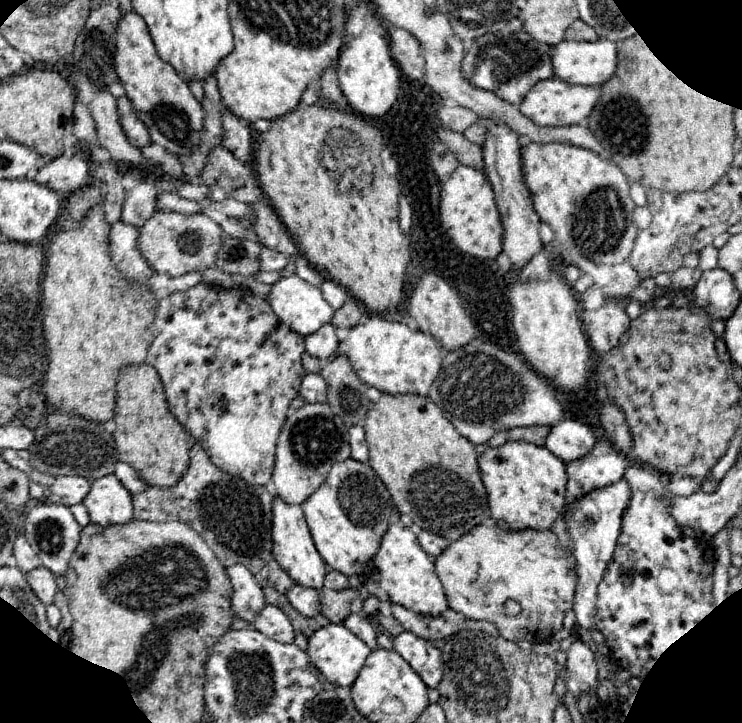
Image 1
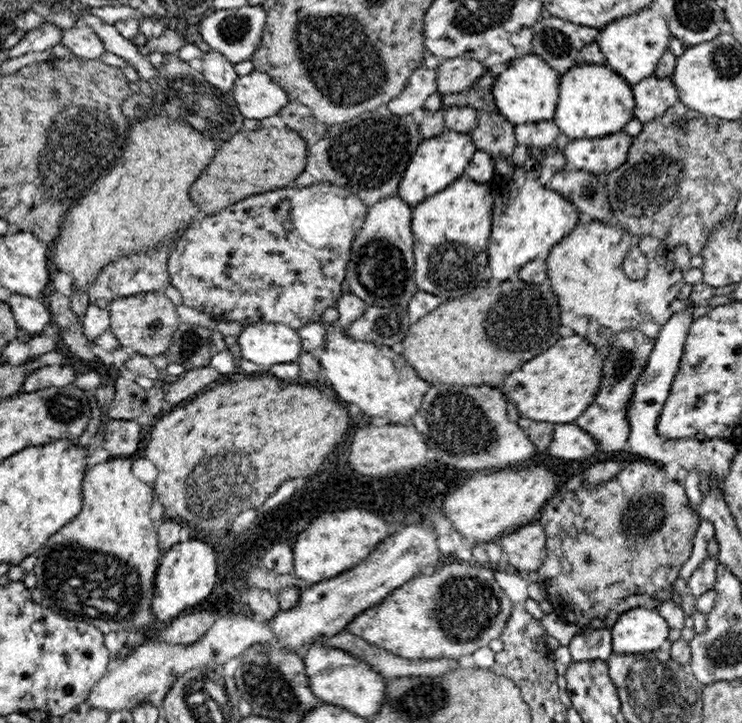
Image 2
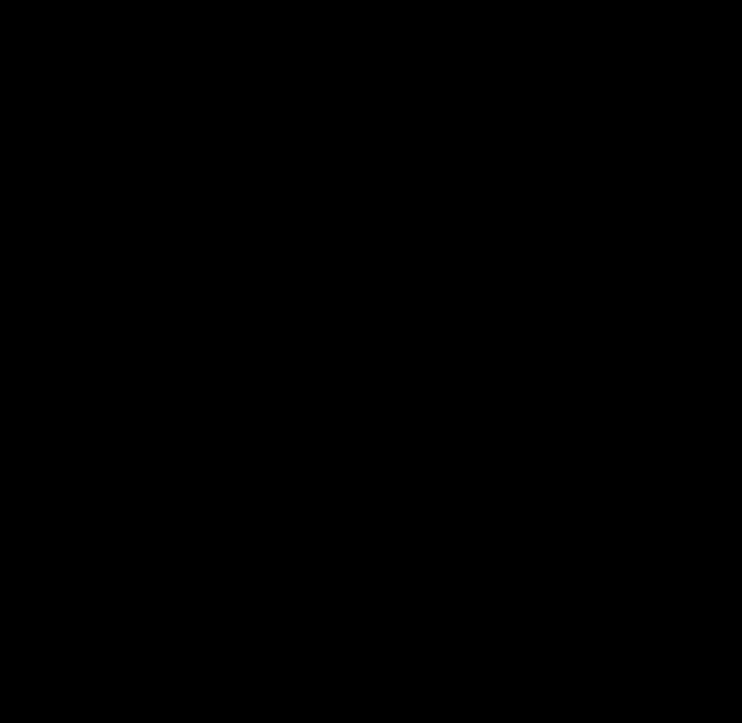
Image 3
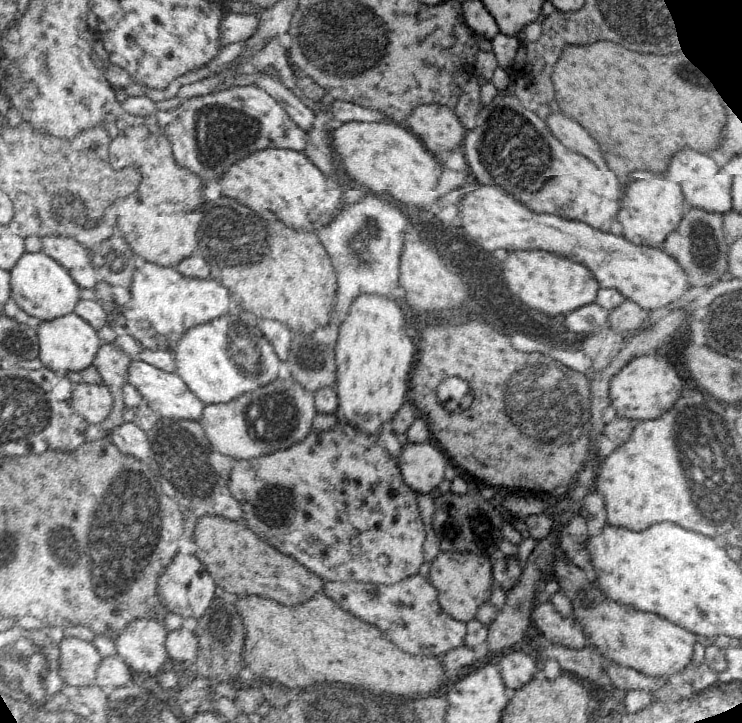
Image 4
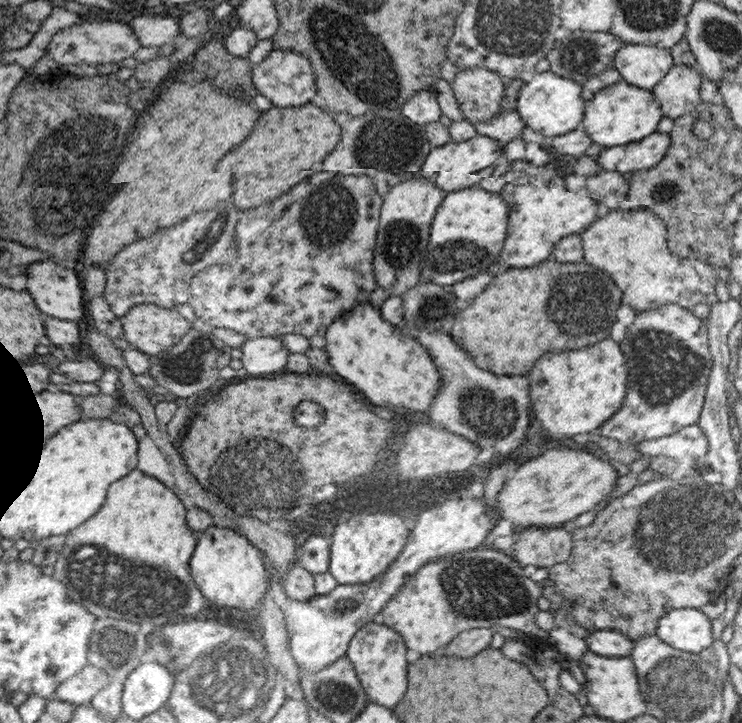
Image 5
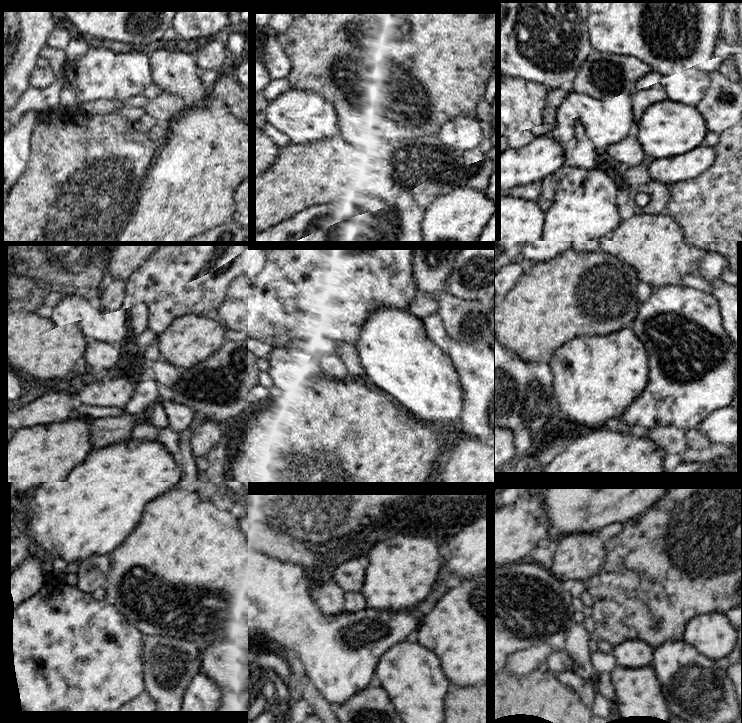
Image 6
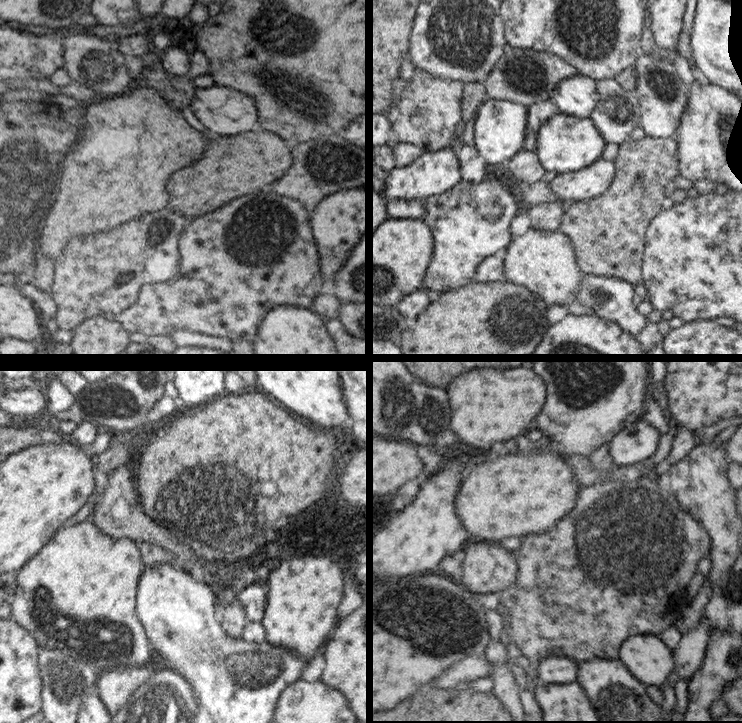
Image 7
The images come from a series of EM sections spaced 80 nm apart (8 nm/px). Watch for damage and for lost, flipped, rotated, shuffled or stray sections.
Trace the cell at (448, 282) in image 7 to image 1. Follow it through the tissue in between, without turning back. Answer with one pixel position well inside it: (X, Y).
(402, 572)

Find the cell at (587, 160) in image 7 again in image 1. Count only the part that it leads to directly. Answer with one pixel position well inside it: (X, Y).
(387, 692)

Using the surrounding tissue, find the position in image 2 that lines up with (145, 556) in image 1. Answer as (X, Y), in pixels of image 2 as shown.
(317, 73)

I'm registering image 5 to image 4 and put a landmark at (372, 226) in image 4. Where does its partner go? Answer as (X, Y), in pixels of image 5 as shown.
(504, 436)

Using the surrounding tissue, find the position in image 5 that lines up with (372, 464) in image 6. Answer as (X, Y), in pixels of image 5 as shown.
(327, 444)

